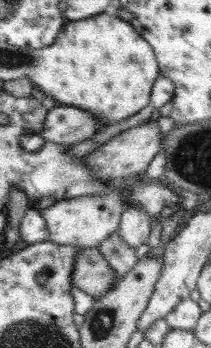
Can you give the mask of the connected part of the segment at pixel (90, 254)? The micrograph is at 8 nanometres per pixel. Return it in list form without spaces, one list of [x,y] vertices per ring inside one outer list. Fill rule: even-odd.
[[[96,247],[80,248],[74,255],[70,278],[73,286],[94,299],[113,287],[114,271]]]

